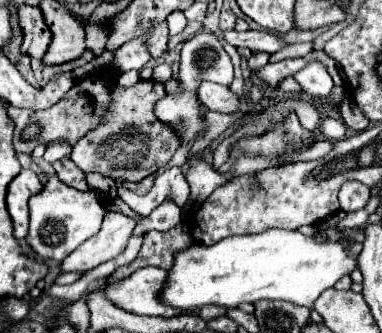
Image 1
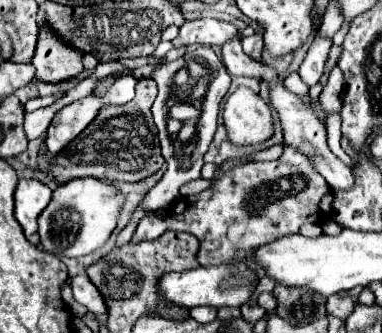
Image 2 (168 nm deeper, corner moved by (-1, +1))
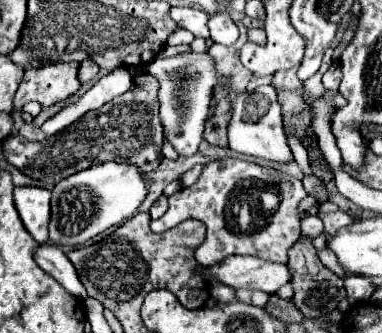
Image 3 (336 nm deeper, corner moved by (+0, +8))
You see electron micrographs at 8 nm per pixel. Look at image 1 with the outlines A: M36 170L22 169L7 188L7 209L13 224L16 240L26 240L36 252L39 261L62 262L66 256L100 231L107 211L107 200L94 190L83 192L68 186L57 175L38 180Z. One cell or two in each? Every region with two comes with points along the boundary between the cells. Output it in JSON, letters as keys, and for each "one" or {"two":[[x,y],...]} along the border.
{"A":{"two":[[44,180],[41,188],[28,199],[28,226],[24,236],[25,239]]}}

